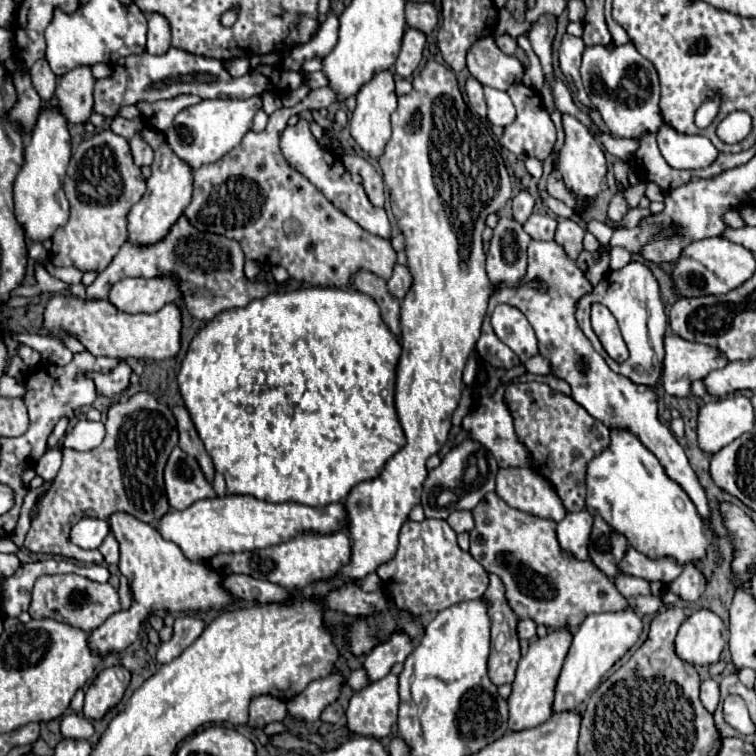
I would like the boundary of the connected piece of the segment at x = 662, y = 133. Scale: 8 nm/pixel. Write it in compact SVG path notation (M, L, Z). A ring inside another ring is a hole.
M667 124L657 130L657 142L663 158L675 170L707 168L719 154L709 138L679 134Z

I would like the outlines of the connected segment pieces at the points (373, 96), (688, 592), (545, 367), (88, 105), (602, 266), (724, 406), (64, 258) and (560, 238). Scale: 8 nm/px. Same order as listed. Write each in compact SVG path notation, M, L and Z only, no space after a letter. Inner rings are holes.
M381 70L377 72L365 86L361 86L361 90L357 92L357 106L351 114L351 136L355 138L355 142L361 146L361 150L365 150L369 156L379 158L383 154L385 144L391 138L391 124L389 124L389 116L391 112L397 108L397 94L395 94L395 80L393 80L393 72L391 70Z
M687 564L683 574L675 582L667 584L667 590L681 596L681 600L695 602L705 592L705 586L707 586L707 580L699 572L699 568L695 564Z
M535 356L535 358L531 358L531 362L527 362L527 370L529 370L531 374L541 374L541 376L545 376L545 374L553 374L553 366L551 366L551 362L549 362L547 358L543 358L543 356Z
M77 66L61 78L55 96L47 104L63 110L69 122L85 124L93 110L93 86L91 66Z
M601 256L601 260L587 270L587 278L591 284L597 284L607 272L609 272L609 256Z
M741 393L703 404L697 416L699 448L705 454L715 454L741 434L750 432L754 422L752 403Z
M111 130L95 132L91 138L83 140L71 156L65 194L71 204L71 216L69 222L53 234L49 258L55 266L75 266L83 272L101 272L127 242L127 214L145 194L143 174L133 162L129 142ZM81 184L85 184L85 190Z
M561 220L557 226L555 240L567 250L567 254L571 254L571 258L577 258L583 250L585 232L587 230L581 224L577 224L575 220Z

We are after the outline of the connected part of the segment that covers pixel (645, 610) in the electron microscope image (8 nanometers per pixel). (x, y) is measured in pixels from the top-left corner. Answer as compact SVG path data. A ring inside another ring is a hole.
M643 596L635 600L635 608L639 610L639 614L657 614L659 608L663 608L663 600L657 596Z

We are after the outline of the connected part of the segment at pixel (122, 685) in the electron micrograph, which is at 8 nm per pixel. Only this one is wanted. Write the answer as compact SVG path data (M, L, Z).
M113 666L99 672L99 676L85 692L85 716L89 720L101 720L111 708L121 702L129 682L131 674L123 666Z

